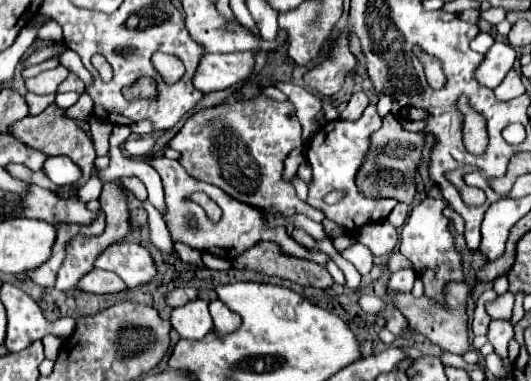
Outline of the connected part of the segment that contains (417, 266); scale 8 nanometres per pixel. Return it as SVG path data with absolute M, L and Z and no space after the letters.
M427 196L412 209L400 235L400 253L412 261L414 271L424 281L424 293L430 297L442 297L440 293L448 281L462 281L462 259L452 245L452 233L448 231L450 221L443 213L445 207L442 199Z

